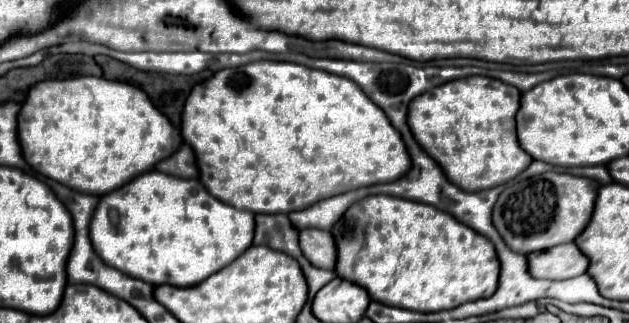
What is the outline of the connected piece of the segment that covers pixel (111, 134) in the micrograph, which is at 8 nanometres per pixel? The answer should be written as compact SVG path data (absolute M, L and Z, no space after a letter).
M81 76L69 80L45 80L29 90L19 112L19 142L27 164L31 164L39 174L79 192L105 196L175 154L183 144L183 136L171 120L153 106L141 88L127 82Z

